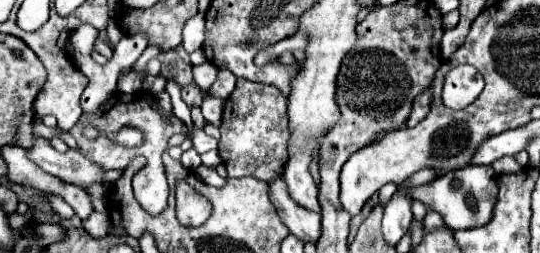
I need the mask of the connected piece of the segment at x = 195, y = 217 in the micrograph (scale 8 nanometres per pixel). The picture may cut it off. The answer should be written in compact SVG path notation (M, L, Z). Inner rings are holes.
M178 181L176 185L176 215L178 221L186 227L202 225L212 213L210 201L196 193L186 181Z

